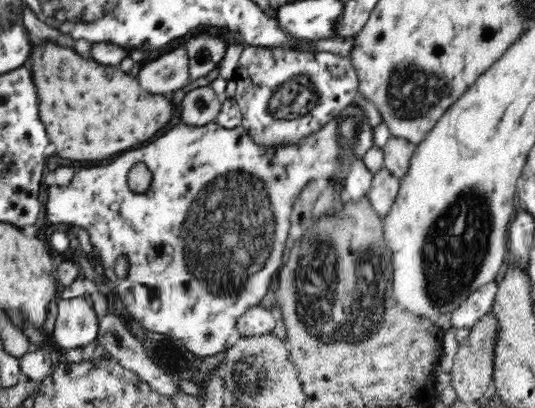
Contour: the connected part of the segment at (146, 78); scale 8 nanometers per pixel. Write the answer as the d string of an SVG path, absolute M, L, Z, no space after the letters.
M183 46L175 47L151 61L144 61L140 64L137 79L141 89L170 97L190 83L186 49Z

